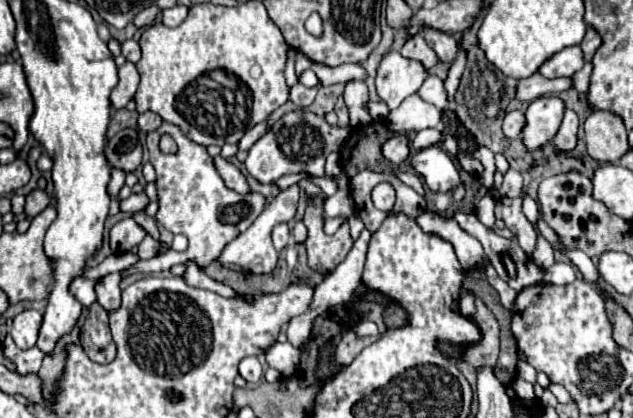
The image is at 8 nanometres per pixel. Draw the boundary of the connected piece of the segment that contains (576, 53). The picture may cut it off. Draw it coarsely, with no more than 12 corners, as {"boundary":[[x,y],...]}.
{"boundary":[[579,45],[547,59],[543,77],[571,77],[583,67]]}

